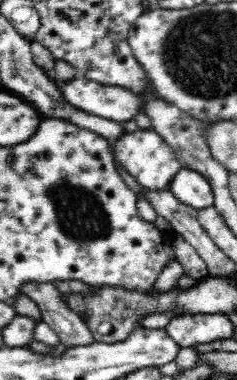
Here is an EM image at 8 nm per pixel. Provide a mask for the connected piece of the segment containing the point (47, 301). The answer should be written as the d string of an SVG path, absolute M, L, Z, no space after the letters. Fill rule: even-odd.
M27 282L21 286L21 290L37 303L42 320L58 334L61 344L66 348L96 341L85 321L67 307L60 290L53 283Z

